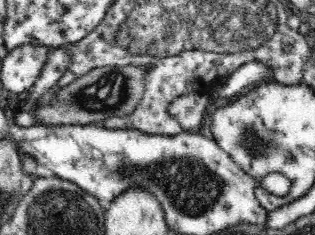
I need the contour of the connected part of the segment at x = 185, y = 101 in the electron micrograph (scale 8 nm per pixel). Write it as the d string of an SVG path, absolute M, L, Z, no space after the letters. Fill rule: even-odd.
M185 93L169 105L169 115L177 120L183 132L198 132L204 123L203 114L209 104L208 95Z

